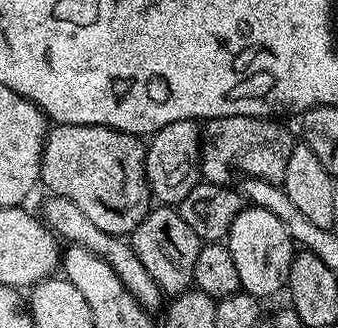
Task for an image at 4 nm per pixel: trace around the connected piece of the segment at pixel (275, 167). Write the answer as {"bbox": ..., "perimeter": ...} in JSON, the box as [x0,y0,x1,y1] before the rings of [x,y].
{"bbox":[200,115,296,185],"perimeter":[[[229,115],[205,120],[200,131],[201,178],[207,183],[226,185],[231,182],[230,171],[239,171],[239,176],[245,178],[281,184],[296,139],[290,136],[288,128],[278,123],[281,122],[256,115]]]}

